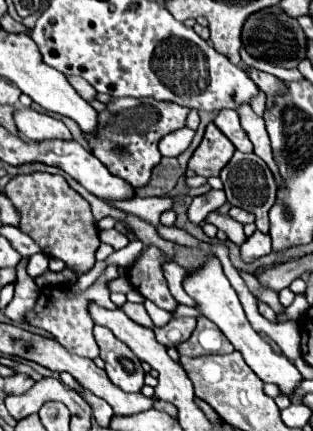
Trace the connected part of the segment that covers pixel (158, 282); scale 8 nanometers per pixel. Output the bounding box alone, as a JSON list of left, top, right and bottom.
[125,246,179,312]

